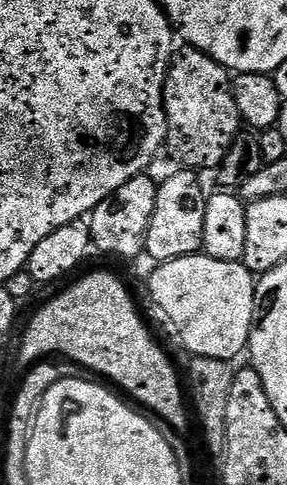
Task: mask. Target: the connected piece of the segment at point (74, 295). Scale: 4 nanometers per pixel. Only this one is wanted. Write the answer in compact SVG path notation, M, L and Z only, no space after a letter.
M94 271L83 279L75 278L67 291L59 293L55 299L50 299L30 319L26 332L22 335L22 359L26 365L33 365L47 357L63 355L90 371L95 371L103 380L109 381L115 388L123 387L135 404L141 405L147 412L155 411L158 417L174 417L182 411L182 395L184 399L184 383L178 380L170 359L158 348L156 340L150 336L144 320L138 316L138 307L130 296L130 291L114 275L106 271Z

